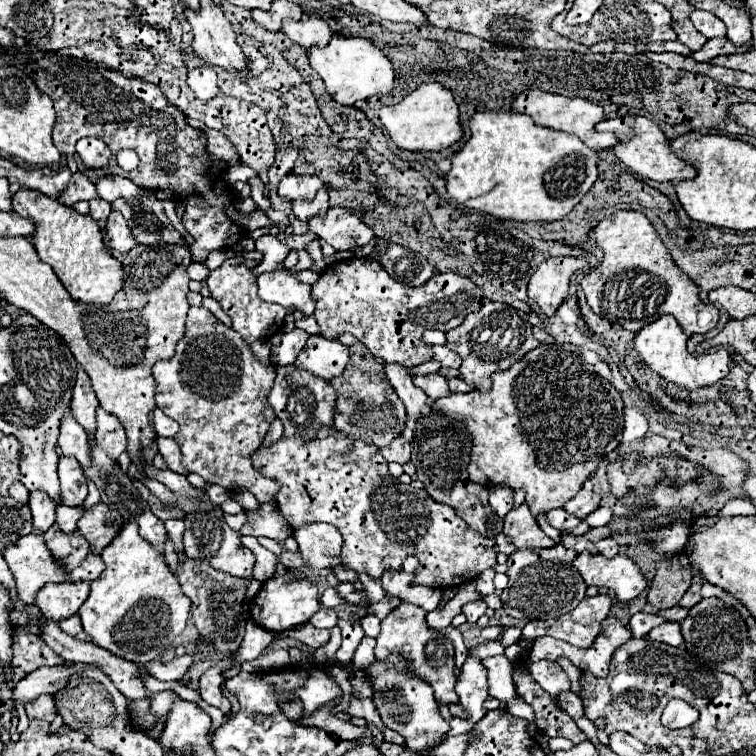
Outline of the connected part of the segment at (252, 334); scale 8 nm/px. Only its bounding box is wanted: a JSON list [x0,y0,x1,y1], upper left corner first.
[206,258,286,344]

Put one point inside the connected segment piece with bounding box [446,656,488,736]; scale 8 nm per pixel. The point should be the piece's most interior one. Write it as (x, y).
(473, 687)

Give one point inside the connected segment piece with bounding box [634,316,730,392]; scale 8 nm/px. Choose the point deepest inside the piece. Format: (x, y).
(662, 345)

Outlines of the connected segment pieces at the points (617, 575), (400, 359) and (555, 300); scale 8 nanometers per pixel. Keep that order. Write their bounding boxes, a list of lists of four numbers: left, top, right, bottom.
[[572,552,646,602],[312,260,482,366],[528,258,588,318]]

